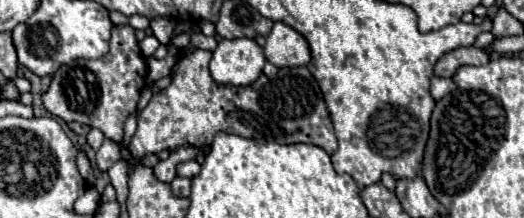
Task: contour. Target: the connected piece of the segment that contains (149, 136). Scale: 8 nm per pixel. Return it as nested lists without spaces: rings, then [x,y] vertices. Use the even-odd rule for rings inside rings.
[[[196,49],[192,53],[184,53],[176,61],[172,83],[156,93],[138,115],[138,129],[128,145],[134,159],[144,159],[160,151],[174,151],[186,145],[208,153],[210,143],[218,131],[280,145],[312,143],[322,147],[328,155],[336,153],[338,139],[334,135],[328,107],[316,79],[306,67],[284,67],[274,79],[262,75],[252,85],[234,87],[220,85],[210,77],[210,59],[212,51]]]

